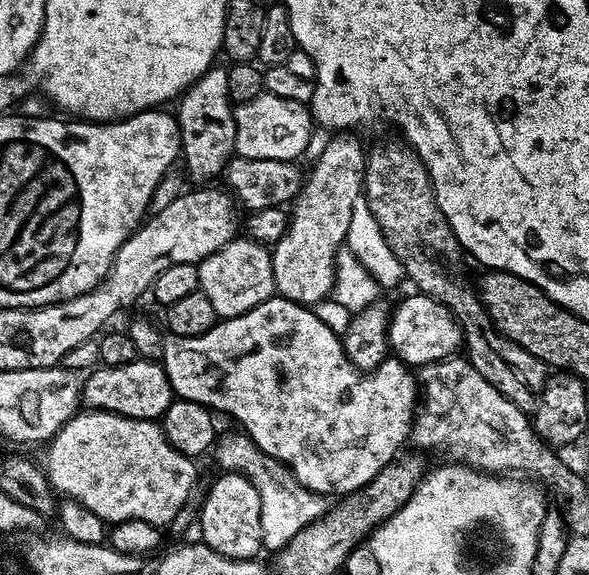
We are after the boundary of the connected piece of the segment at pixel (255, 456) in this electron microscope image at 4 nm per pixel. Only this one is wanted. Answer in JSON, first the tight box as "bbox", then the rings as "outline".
{"bbox":[212,431,324,551],"outline":[[[235,431],[235,433],[217,434],[212,446],[212,458],[219,465],[222,473],[239,473],[244,475],[256,487],[256,495],[260,495],[260,531],[262,543],[267,550],[277,551],[291,541],[297,533],[317,521],[324,512],[323,498],[302,486],[290,468],[260,451],[256,443],[248,434]]]}

